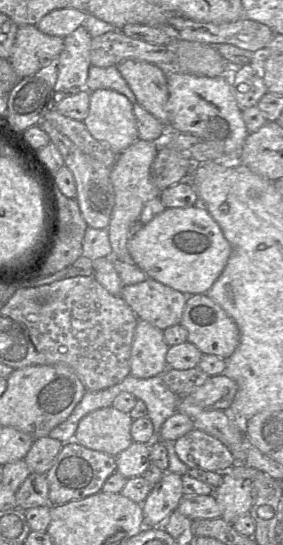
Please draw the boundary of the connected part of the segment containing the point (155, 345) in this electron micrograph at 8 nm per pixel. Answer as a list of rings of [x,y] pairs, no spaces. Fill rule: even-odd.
[[[139,319],[131,347],[130,375],[140,379],[162,375],[168,368],[168,348],[163,330]]]

